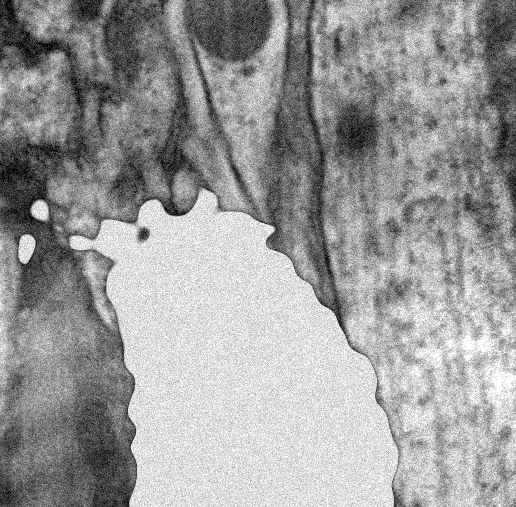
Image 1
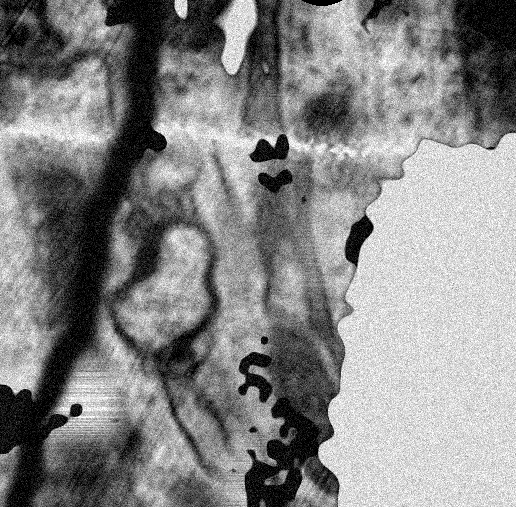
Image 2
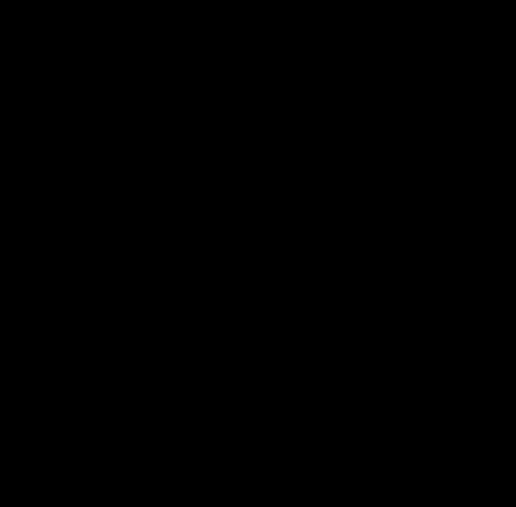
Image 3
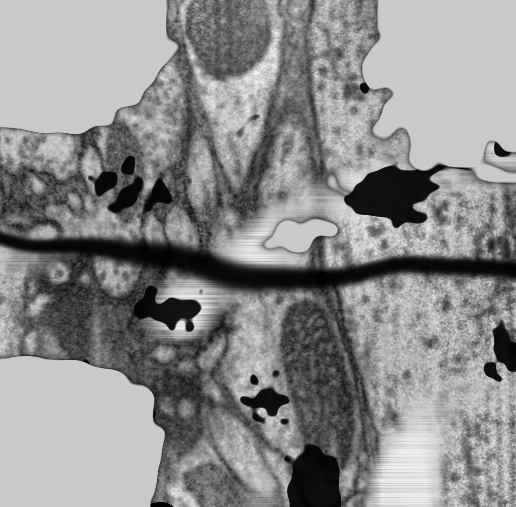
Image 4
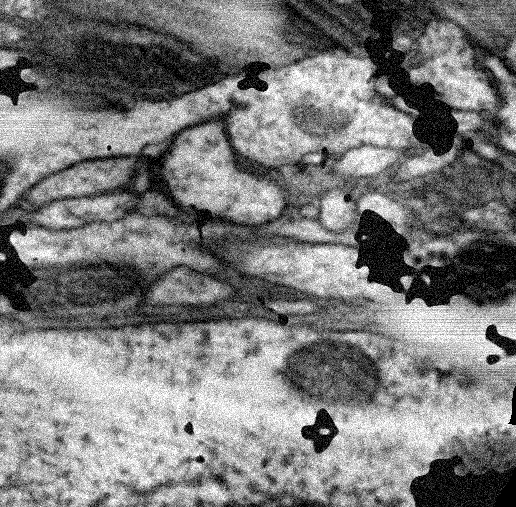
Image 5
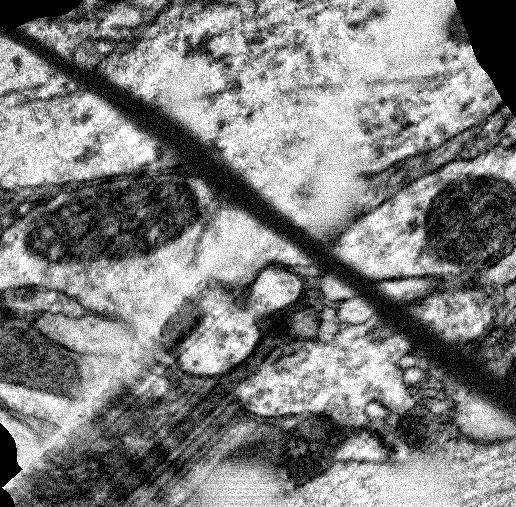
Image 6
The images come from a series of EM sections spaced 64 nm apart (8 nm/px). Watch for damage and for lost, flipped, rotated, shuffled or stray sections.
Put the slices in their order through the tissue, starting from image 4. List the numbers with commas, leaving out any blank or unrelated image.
4, 6, 1, 2, 5

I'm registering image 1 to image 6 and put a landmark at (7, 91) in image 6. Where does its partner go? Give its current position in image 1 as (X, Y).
(481, 456)

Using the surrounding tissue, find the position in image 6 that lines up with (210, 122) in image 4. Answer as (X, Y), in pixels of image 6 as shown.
(392, 275)

